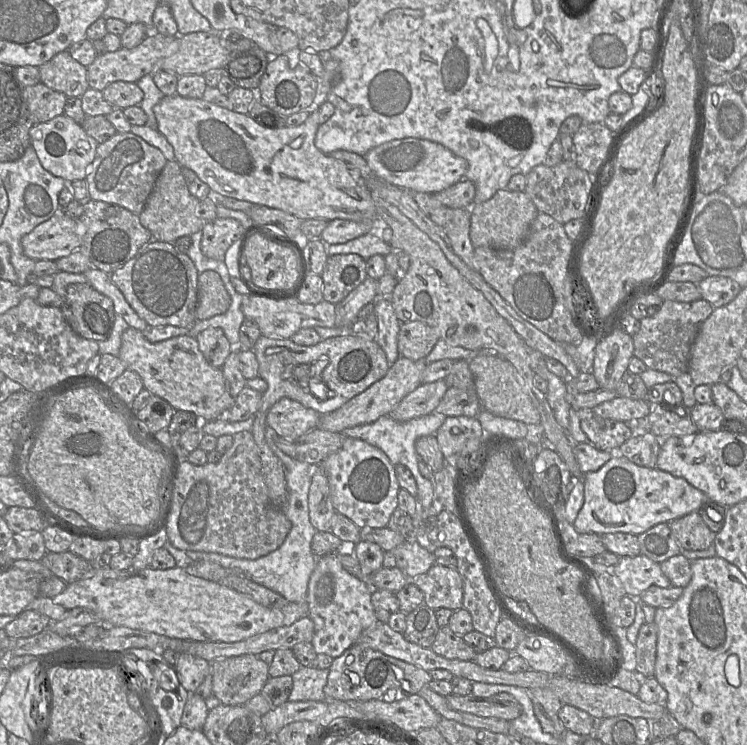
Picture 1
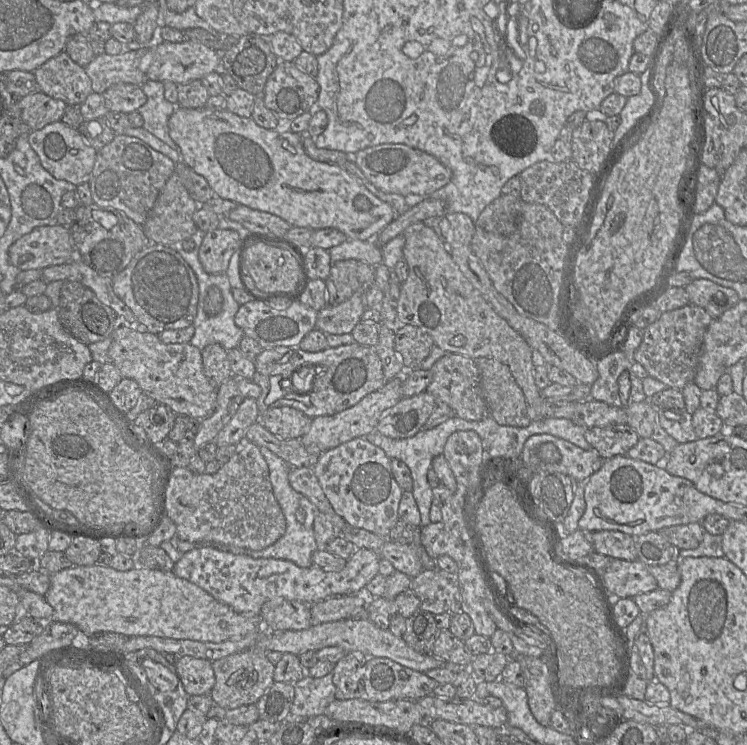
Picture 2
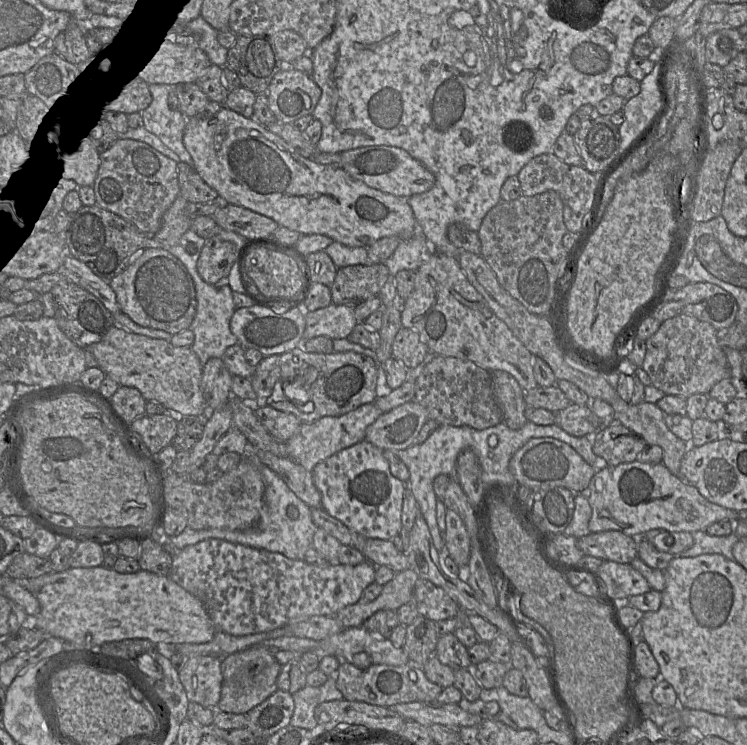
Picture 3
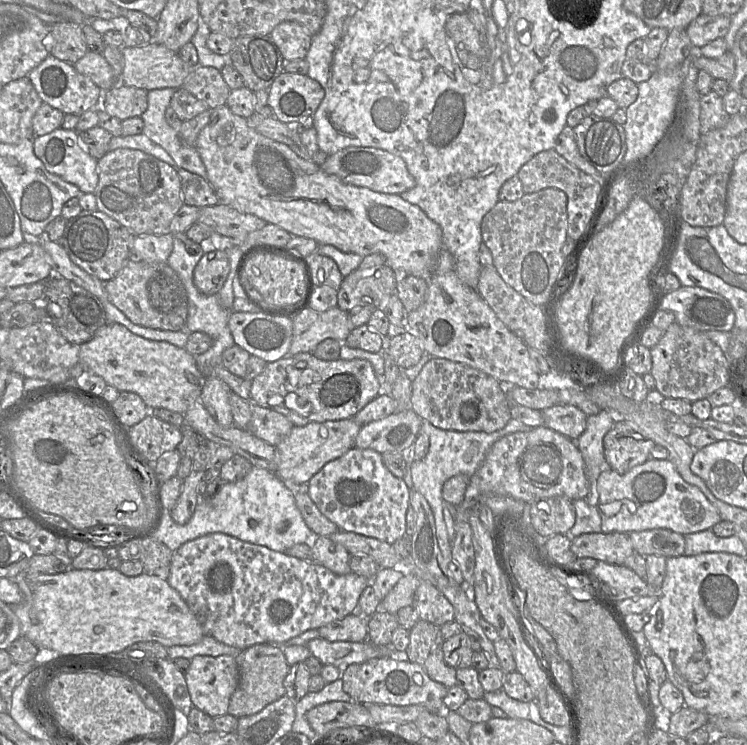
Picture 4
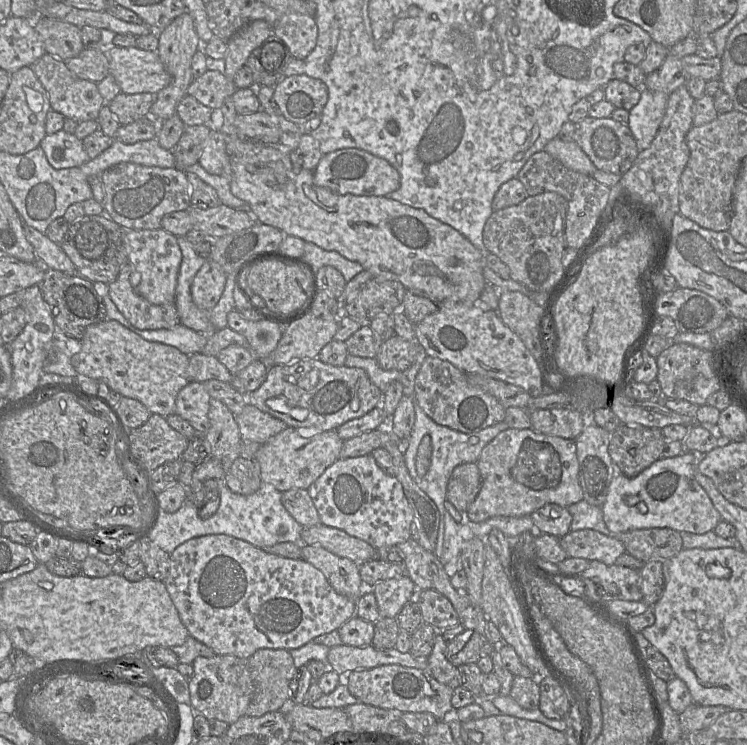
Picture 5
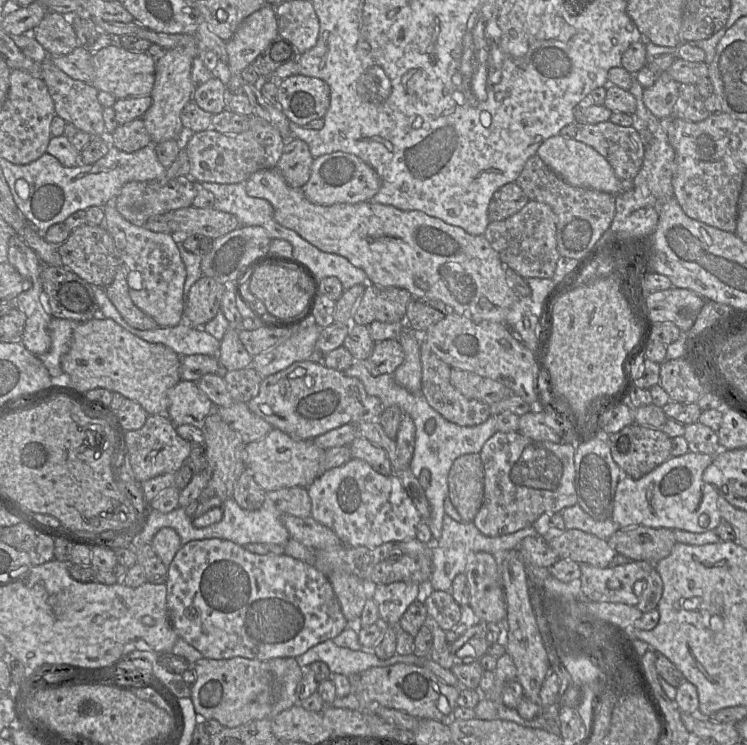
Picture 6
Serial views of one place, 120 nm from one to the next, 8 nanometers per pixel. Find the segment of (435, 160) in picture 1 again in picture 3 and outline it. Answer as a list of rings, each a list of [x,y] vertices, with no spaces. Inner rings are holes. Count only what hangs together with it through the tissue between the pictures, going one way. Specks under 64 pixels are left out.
[[[367,146],[344,151],[341,154],[342,168],[353,178],[367,186],[401,198],[408,198],[430,190],[435,176],[407,151],[393,146]]]

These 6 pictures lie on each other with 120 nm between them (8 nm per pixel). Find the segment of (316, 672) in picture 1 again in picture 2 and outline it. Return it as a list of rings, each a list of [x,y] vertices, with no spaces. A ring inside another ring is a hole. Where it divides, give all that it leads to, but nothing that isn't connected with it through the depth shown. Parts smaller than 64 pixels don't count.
[[[332,672],[321,678],[306,675],[294,684],[294,690],[295,696],[290,707],[290,714],[294,717],[322,715],[325,708],[336,699]]]

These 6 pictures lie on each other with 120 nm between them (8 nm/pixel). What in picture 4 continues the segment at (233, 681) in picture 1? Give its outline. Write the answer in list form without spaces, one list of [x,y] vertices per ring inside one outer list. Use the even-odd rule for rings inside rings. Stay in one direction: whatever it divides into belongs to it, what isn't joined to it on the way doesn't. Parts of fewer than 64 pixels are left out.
[[[256,644],[239,652],[235,659],[239,668],[239,684],[230,698],[228,714],[236,718],[254,715],[286,695],[284,679],[291,666],[278,645]]]

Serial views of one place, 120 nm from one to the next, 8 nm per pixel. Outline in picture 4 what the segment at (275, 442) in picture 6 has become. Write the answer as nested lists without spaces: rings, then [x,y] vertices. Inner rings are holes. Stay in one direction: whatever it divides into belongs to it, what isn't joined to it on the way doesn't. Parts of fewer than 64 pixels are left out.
[[[353,418],[294,426],[275,447],[275,474],[290,490],[293,490],[294,487],[306,487],[310,479],[325,464],[355,447],[355,440],[361,427]]]

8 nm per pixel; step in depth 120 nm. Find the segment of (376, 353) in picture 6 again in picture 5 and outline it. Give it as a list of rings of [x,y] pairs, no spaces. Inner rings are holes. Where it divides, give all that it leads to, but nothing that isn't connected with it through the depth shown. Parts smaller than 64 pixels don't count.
[[[394,334],[382,342],[375,358],[385,370],[405,371],[422,356],[422,353],[425,352],[416,336],[408,341]]]

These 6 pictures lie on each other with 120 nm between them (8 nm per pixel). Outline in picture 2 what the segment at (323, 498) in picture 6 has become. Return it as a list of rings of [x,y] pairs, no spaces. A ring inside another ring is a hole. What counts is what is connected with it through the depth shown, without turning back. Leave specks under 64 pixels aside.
[[[354,438],[323,452],[313,470],[334,511],[347,524],[388,538],[399,519],[403,490],[393,477],[391,459],[380,447]]]

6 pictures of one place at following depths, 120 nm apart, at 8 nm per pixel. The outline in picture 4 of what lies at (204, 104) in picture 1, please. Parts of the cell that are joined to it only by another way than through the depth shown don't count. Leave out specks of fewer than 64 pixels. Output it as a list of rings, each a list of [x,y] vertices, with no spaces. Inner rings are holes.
[[[227,105],[219,106],[212,110],[211,120],[199,133],[195,147],[205,166],[206,180],[217,195],[219,203],[233,207],[242,213],[255,215],[265,220],[268,224],[275,224],[292,236],[314,239],[319,245],[332,245],[343,252],[358,254],[362,257],[373,253],[381,253],[386,258],[386,265],[390,266],[399,275],[413,275],[425,280],[437,276],[434,275],[435,261],[439,251],[444,248],[441,228],[419,206],[407,202],[399,194],[374,192],[366,187],[354,186],[343,182],[338,176],[324,172],[320,166],[312,161],[299,157],[289,146],[263,136],[251,126],[247,119],[235,115]]]

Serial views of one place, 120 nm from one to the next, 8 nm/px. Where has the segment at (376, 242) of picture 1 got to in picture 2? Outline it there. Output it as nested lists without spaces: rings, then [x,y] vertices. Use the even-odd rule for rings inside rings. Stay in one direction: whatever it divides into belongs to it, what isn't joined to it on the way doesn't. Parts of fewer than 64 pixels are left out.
[[[347,239],[327,251],[332,263],[347,259],[360,260],[373,266],[383,263],[381,247],[374,240]]]

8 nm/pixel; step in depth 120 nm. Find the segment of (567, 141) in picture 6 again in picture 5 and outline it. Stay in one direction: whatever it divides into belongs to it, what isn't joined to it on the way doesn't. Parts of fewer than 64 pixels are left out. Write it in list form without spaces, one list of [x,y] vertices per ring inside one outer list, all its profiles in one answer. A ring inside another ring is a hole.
[[[556,137],[546,144],[544,151],[573,171],[592,175],[597,169],[575,141],[565,142]]]

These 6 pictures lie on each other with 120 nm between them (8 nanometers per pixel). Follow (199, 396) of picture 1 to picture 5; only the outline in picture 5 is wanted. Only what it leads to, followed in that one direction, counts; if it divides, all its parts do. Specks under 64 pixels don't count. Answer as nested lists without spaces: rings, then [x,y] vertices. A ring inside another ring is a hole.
[[[105,320],[90,325],[74,347],[70,362],[79,376],[102,381],[110,390],[120,393],[123,397],[140,401],[151,414],[163,417],[175,414],[177,395],[191,382],[188,355],[173,346],[147,341],[116,320]]]

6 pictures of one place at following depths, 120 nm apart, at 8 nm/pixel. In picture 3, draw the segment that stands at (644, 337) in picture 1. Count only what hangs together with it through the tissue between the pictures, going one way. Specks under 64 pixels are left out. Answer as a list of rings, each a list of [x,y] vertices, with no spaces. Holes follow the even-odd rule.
[[[681,313],[667,319],[645,343],[646,354],[641,367],[652,385],[665,395],[689,397],[693,394],[709,394],[716,383],[731,379],[726,354],[718,341],[718,331],[694,316]]]

